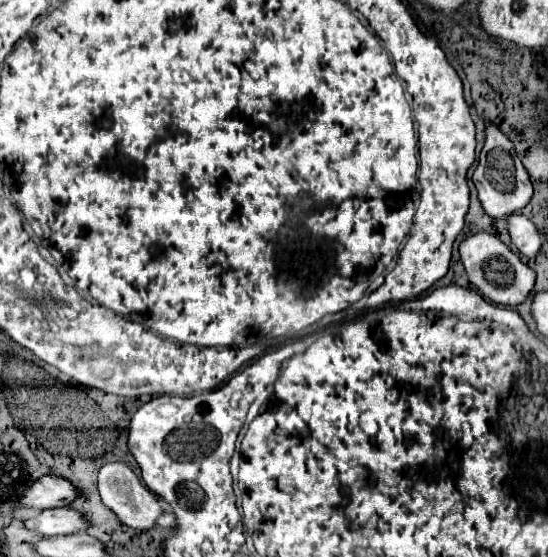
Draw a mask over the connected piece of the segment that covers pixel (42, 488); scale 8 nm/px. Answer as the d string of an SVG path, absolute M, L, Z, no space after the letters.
M41 476L31 482L29 488L19 498L21 508L59 508L67 506L71 500L79 496L79 490L57 476Z

